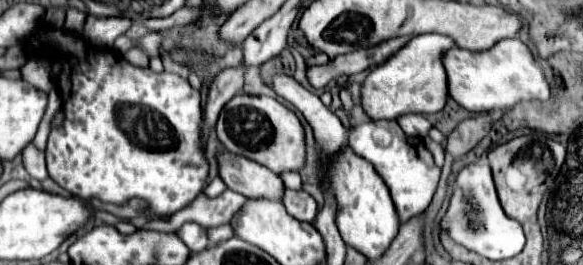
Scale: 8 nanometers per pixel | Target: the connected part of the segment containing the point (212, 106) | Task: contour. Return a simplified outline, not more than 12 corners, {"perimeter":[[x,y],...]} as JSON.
{"perimeter":[[223,70],[207,90],[203,140],[241,90],[243,72]]}

